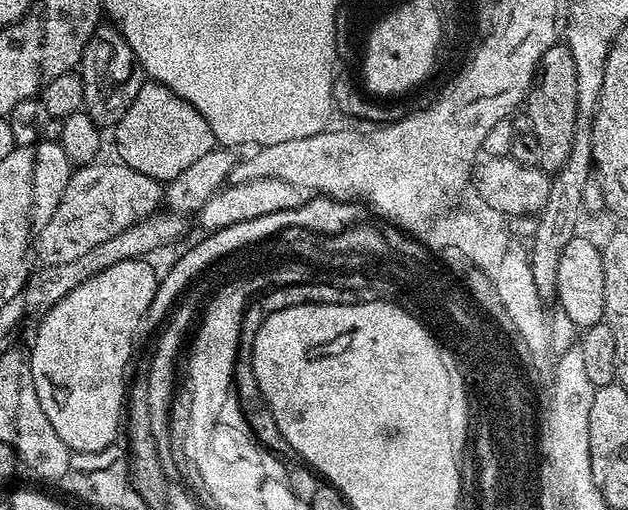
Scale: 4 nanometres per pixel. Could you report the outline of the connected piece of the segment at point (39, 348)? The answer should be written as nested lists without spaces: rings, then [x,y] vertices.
[[[145,258],[127,260],[103,269],[56,302],[36,325],[33,352],[28,353],[31,374],[35,378],[35,394],[39,394],[39,406],[43,406],[47,422],[55,426],[55,434],[59,434],[73,452],[110,448],[118,439],[117,427],[120,424],[122,427],[123,409],[127,404],[125,367],[133,356],[133,335],[146,319],[159,283],[159,272],[157,274],[149,262]]]

